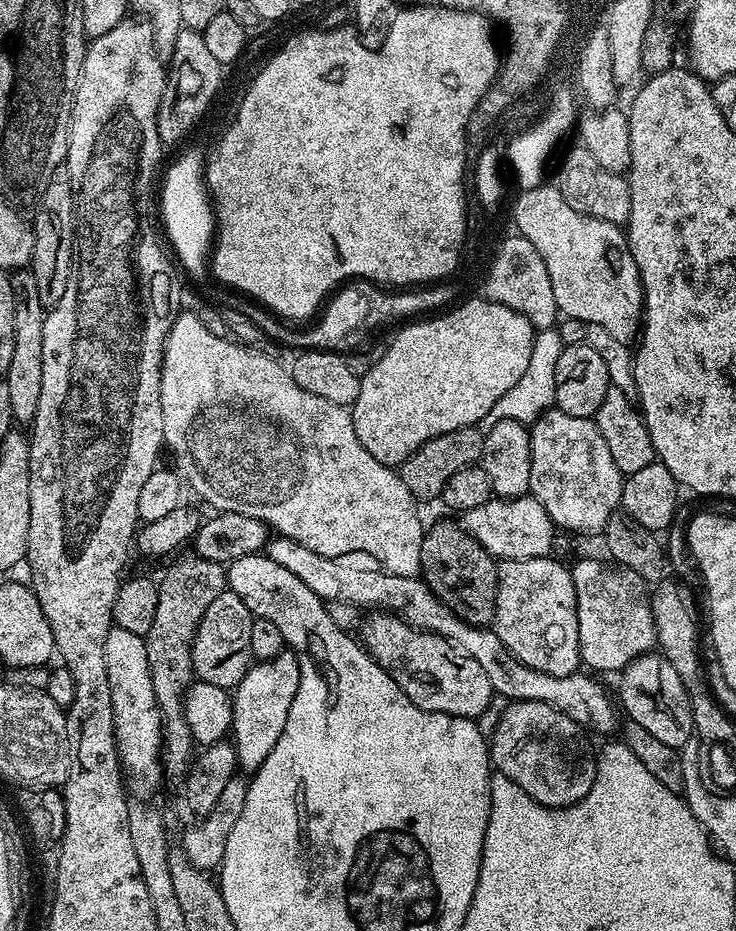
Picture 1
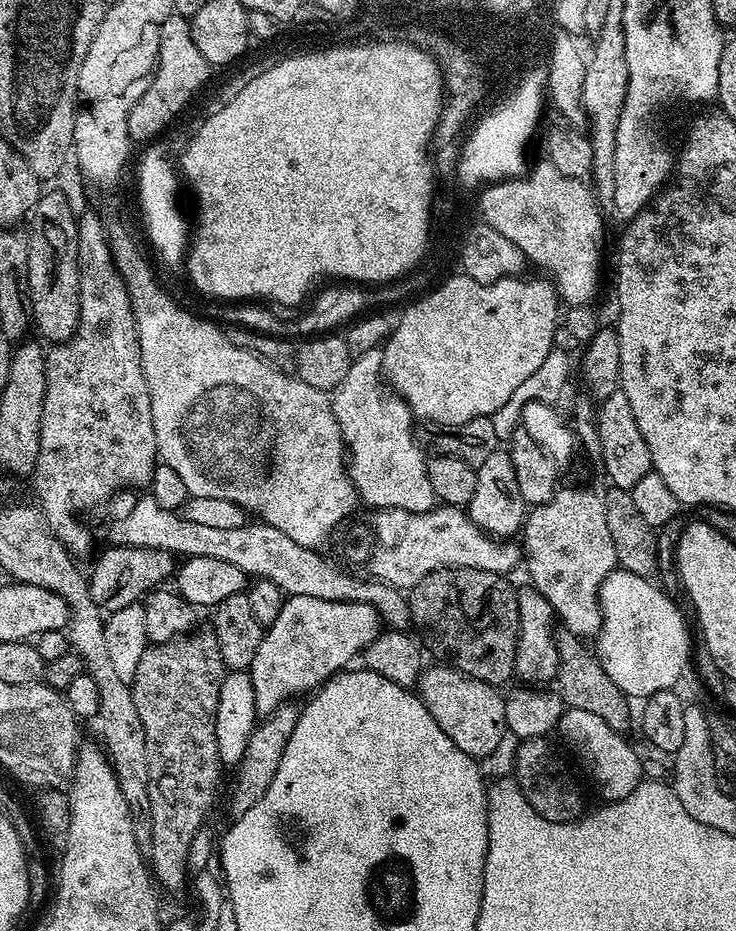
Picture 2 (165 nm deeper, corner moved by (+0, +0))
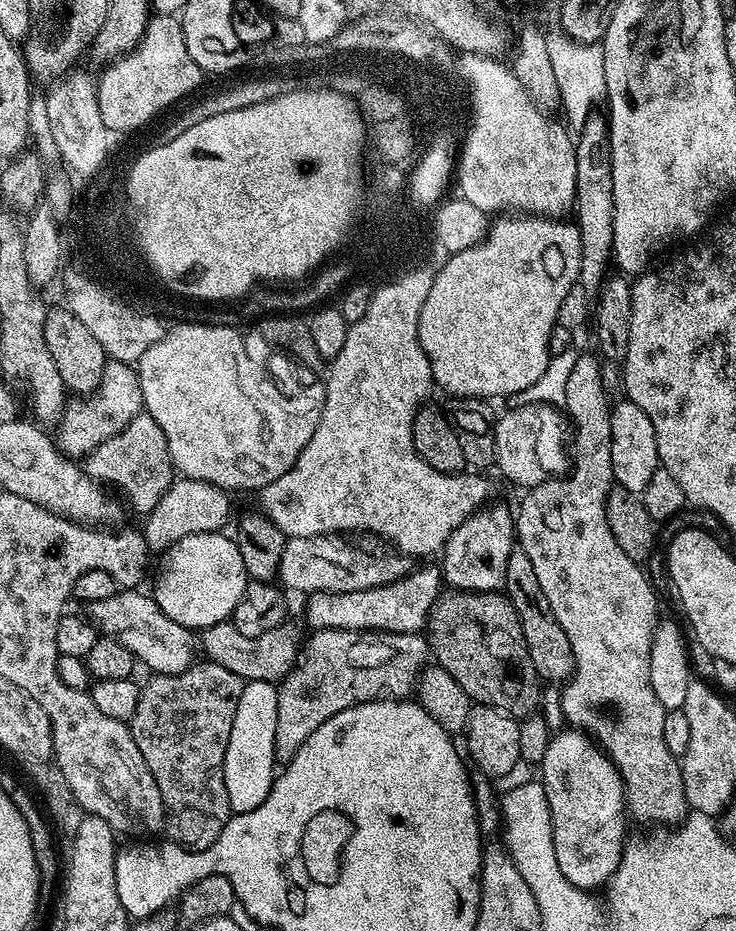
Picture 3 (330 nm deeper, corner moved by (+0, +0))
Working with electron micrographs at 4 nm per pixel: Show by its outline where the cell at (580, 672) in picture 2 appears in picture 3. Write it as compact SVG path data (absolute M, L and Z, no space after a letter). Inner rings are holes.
M514 550L510 554L510 562L506 562L506 582L502 592L514 606L518 614L518 622L522 622L526 650L530 650L530 662L534 662L534 670L541 681L567 682L576 665L574 650L570 650L570 638L566 638L566 630L558 626L558 618L554 618L554 610L550 610L550 601L546 599L546 594L534 575L534 565L531 564L530 558L526 558L524 552Z

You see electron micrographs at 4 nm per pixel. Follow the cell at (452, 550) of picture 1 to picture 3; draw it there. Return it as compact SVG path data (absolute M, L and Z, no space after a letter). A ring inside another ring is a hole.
M441 591L428 615L426 639L431 659L462 686L472 702L486 708L497 708L499 712L517 718L531 717L537 711L542 681L534 670L534 662L530 662L522 622L518 622L518 614L507 596L500 592Z

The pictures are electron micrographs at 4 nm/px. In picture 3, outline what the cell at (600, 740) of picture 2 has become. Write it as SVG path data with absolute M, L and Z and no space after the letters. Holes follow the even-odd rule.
M579 730L558 731L551 737L546 747L545 758L539 762L539 783L544 785L544 797L548 799L552 815L552 837L554 838L554 858L558 858L558 870L574 886L585 890L603 889L618 870L624 857L624 783L614 762L600 749L592 737Z

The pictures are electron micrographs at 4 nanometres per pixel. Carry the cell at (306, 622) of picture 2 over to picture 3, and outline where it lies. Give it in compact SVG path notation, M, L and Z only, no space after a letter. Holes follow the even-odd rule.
M439 567L420 568L403 576L398 582L374 586L370 590L353 592L314 592L307 597L304 616L317 628L358 628L370 632L425 631L428 615L442 591L442 572Z

